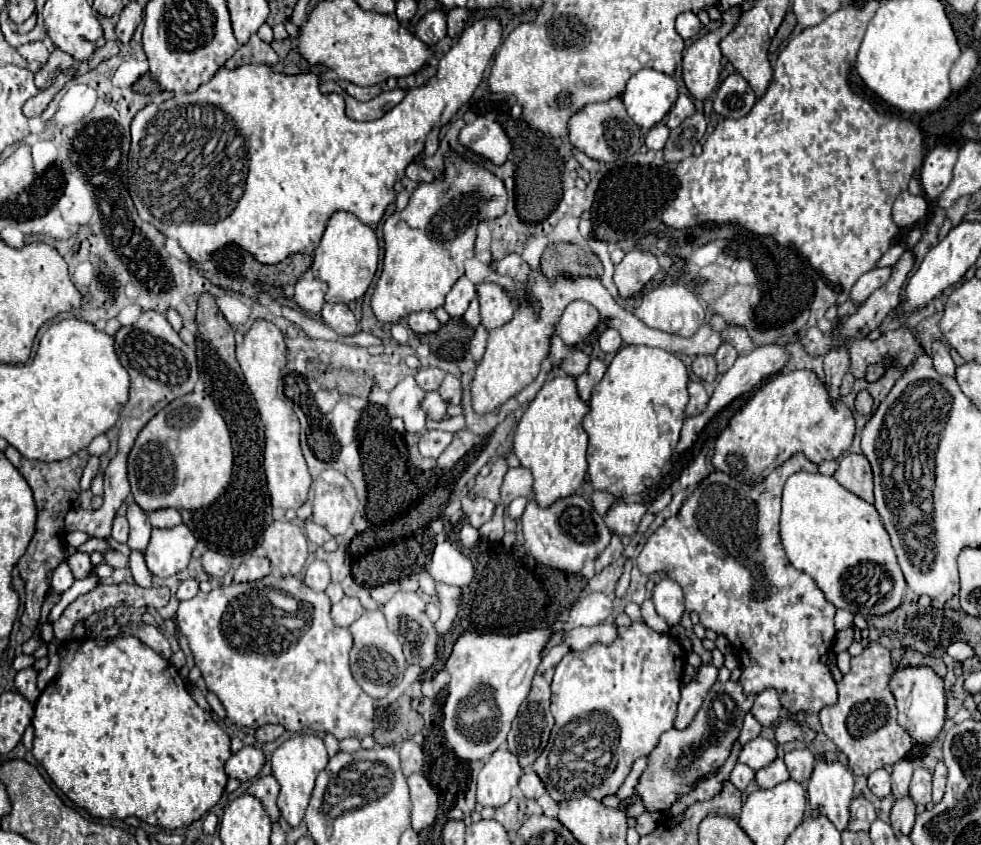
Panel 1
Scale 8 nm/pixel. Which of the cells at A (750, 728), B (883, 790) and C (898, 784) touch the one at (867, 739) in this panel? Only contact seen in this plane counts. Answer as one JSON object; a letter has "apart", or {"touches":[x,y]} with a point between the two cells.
{"A":"apart","B":{"touches":[875,770]},"C":{"touches":[898,760]}}

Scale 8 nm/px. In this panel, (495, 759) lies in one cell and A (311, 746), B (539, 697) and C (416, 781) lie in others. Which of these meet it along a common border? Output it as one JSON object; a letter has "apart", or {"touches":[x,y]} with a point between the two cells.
{"A":"apart","B":{"touches":[515,756]},"C":"apart"}

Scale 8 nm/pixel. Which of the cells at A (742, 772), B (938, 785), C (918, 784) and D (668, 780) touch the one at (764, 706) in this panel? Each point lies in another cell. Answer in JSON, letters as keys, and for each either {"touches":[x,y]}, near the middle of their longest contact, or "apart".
{"A":"apart","B":"apart","C":"apart","D":{"touches":[753,702]}}

